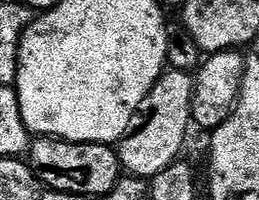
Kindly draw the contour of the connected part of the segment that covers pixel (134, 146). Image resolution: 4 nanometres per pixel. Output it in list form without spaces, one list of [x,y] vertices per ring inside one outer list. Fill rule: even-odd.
[[[168,69],[154,83],[146,99],[142,99],[138,111],[130,119],[130,127],[118,142],[120,164],[125,174],[151,179],[183,154],[180,152],[192,125],[193,80],[193,74]]]

